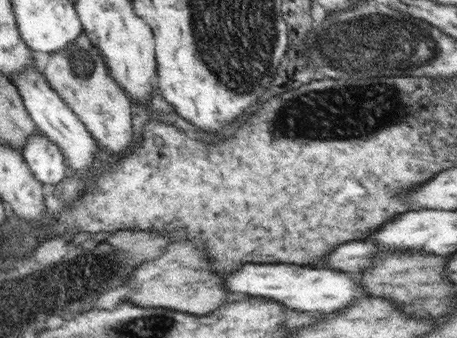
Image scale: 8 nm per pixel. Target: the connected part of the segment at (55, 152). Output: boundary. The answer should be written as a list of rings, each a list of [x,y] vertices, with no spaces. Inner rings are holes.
[[[40,130],[28,140],[22,151],[28,166],[35,177],[44,184],[52,184],[59,188],[59,183],[66,174],[66,162],[63,152]]]

